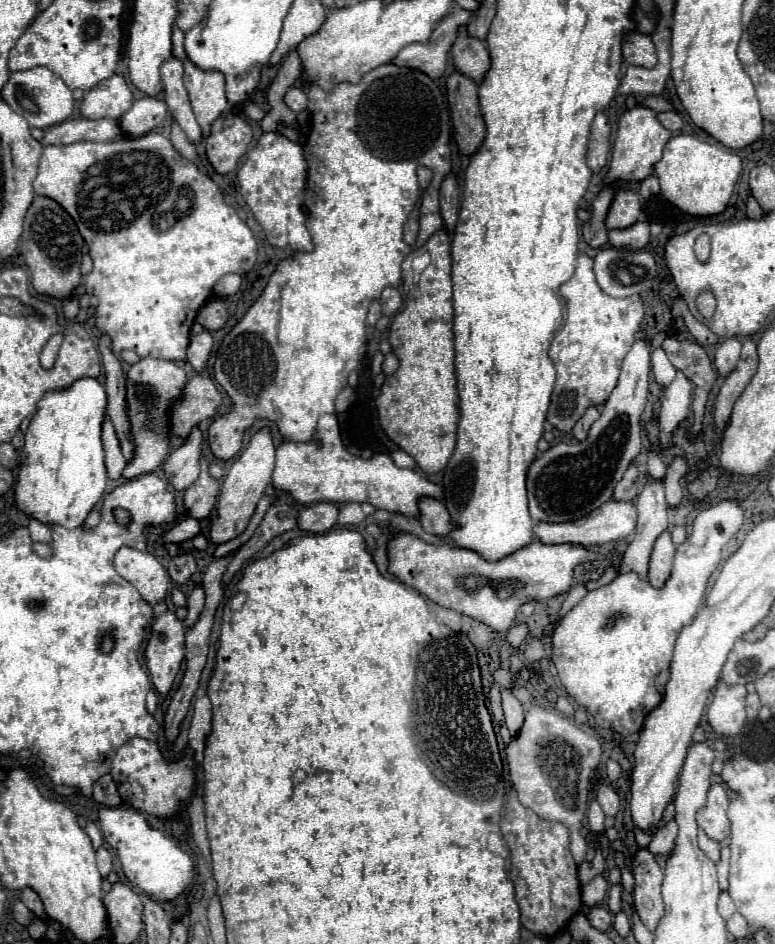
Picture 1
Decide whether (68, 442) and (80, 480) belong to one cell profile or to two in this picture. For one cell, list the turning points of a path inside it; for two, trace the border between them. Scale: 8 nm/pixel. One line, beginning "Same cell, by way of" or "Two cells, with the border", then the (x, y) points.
Same cell, by way of (76, 461)

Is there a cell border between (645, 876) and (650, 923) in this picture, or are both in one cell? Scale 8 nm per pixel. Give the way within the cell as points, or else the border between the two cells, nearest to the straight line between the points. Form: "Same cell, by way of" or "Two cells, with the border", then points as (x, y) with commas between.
Same cell, by way of (658, 910)

